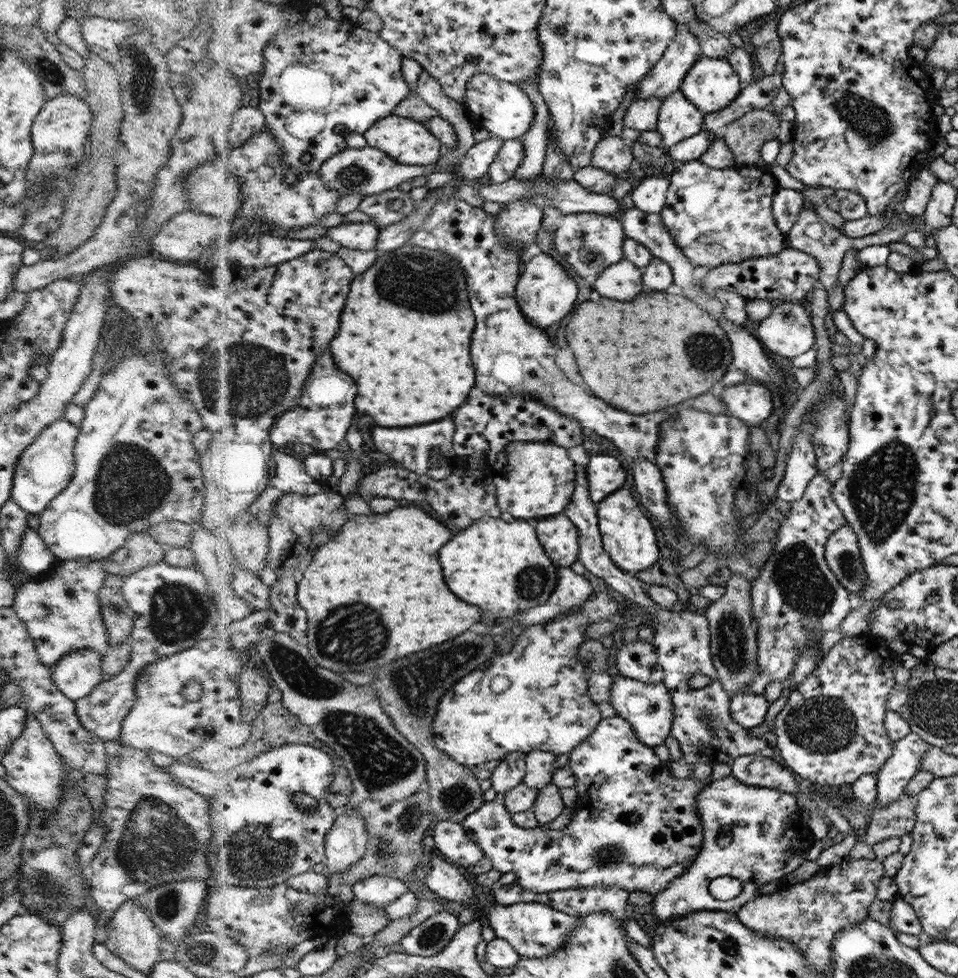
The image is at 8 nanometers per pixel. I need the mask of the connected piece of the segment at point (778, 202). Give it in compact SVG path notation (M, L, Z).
M778 188L774 196L773 212L777 227L784 234L794 226L799 217L799 212L803 209L803 196L795 189Z

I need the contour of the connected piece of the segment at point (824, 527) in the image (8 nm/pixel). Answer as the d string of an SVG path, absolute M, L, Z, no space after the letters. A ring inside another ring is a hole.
M819 472L809 483L803 497L791 503L787 518L781 521L777 532L777 541L773 546L773 553L767 558L766 564L761 568L758 578L751 581L751 610L755 614L755 627L757 629L757 663L759 675L749 686L748 694L762 695L766 684L770 681L783 681L797 666L797 660L803 648L809 644L807 630L823 630L828 632L840 626L852 611L850 606L849 590L841 585L837 575L832 571L825 559L825 547L829 536L844 527L848 521L845 513L833 497L833 482L824 472Z

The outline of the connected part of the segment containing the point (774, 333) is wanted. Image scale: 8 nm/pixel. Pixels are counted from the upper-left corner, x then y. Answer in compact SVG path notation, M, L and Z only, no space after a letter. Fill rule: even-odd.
M792 301L777 303L772 314L753 328L753 333L770 356L782 355L785 359L805 355L814 346L814 336L816 336L806 308Z

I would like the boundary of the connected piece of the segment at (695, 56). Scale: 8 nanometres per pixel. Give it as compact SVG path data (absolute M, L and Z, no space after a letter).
M677 23L677 34L668 50L662 55L644 79L636 87L636 100L650 96L672 95L684 82L694 63L702 56L700 39L688 24Z

